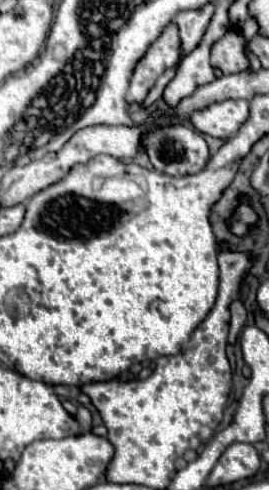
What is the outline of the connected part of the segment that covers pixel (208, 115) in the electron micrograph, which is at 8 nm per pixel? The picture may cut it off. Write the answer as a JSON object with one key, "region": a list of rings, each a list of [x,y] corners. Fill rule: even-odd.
{"region":[[[228,99],[224,103],[214,103],[204,111],[196,111],[190,123],[204,135],[228,139],[232,137],[250,117],[250,103],[246,99]]]}

